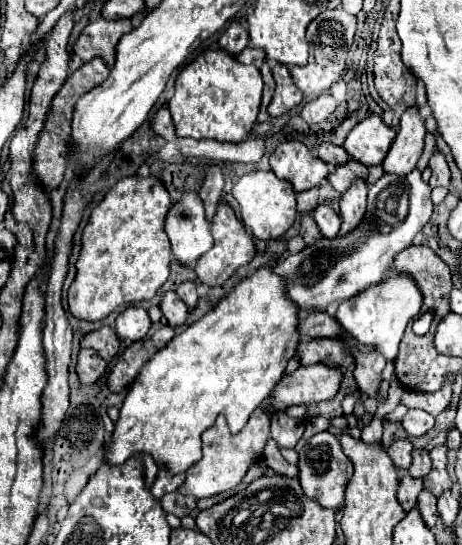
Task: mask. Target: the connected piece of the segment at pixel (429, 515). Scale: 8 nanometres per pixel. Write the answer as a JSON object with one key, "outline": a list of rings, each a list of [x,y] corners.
{"outline":[[[422,491],[418,497],[418,509],[422,513],[422,519],[428,527],[434,527],[436,519],[438,519],[438,511],[436,511],[436,497],[430,495],[428,491]]]}

